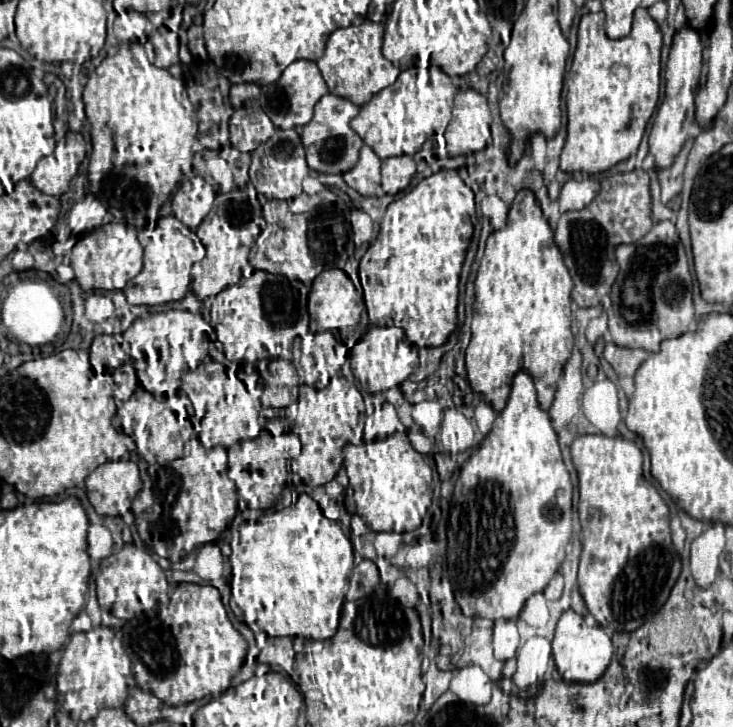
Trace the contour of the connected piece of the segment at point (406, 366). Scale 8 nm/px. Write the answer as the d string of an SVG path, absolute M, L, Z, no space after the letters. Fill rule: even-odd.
M371 327L363 335L363 339L359 339L357 345L350 350L349 361L364 399L366 418L375 411L372 396L367 393L377 394L391 387L400 387L401 383L409 375L413 375L419 367L417 347L407 341L407 337L403 335L403 329L399 327Z

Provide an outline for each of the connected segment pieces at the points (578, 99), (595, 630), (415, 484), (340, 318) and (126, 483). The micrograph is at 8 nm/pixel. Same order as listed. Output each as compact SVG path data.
M635 9L633 31L613 41L603 29L603 11L585 13L579 23L579 43L573 55L571 71L567 73L567 139L561 153L561 169L567 173L601 173L617 165L619 161L637 153L647 121L651 119L659 101L661 83L661 29L647 13L647 9Z
M567 609L561 615L553 639L553 659L565 681L581 681L581 683L597 681L607 669L611 655L613 655L613 645L607 631L601 625L597 623L589 625L585 617L575 613L573 609Z
M399 429L381 441L377 439L360 445L347 444L343 453L343 467L349 477L344 504L351 515L357 513L373 531L405 533L421 525L421 511L425 505L429 507L429 503L421 501L421 495L433 495L433 471L425 463L423 455L411 447L405 429Z
M325 269L315 277L309 293L311 327L343 329L359 323L361 307L357 305L357 291L353 281L341 269Z
M107 461L87 477L87 497L99 515L123 515L141 489L133 461Z

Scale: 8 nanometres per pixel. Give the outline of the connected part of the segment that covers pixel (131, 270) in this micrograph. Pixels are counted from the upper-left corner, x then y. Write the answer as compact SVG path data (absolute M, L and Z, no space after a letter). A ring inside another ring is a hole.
M109 223L79 237L71 251L71 267L83 291L123 289L143 269L143 247L137 241L135 227L127 223Z

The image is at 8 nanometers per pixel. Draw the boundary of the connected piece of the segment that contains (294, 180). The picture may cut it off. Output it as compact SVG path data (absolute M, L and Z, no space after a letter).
M277 129L275 135L267 143L259 145L251 153L251 159L253 159L251 169L249 169L251 183L267 199L291 199L301 193L301 181L303 177L309 175L309 167L305 163L305 151L301 145L301 137L295 129L287 129L287 131Z

